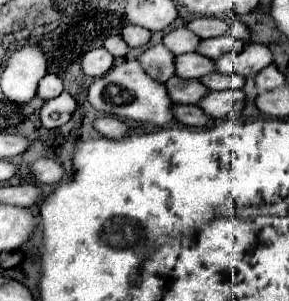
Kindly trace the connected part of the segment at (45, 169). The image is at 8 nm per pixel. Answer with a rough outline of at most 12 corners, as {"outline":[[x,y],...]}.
{"outline":[[38,159],[32,175],[40,183],[58,183],[64,167],[54,159]]}

